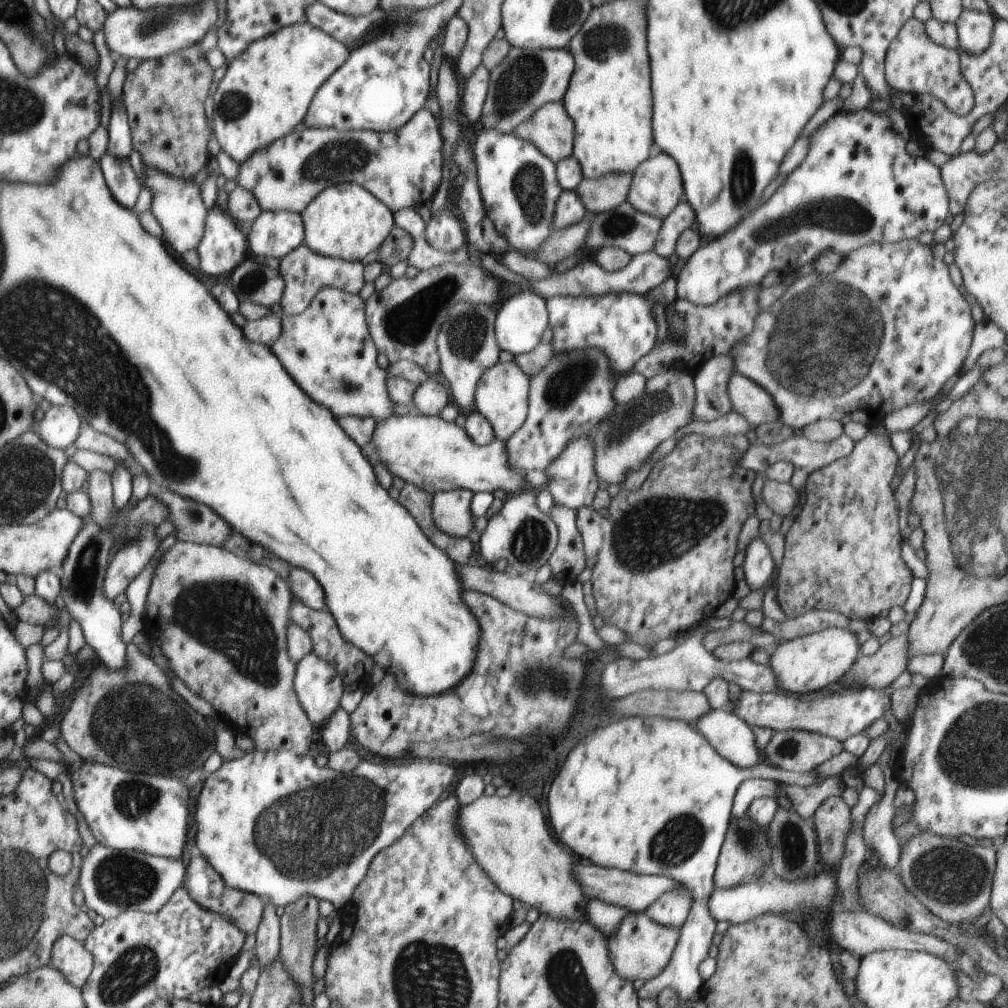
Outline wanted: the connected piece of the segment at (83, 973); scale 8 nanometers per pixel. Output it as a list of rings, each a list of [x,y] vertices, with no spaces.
[[[65,935],[54,942],[51,966],[63,973],[72,986],[82,989],[92,973],[94,964],[92,954],[83,944]]]

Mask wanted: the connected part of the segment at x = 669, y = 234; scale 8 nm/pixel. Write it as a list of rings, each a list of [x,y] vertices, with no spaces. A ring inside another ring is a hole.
[[[687,201],[680,202],[666,218],[658,230],[658,238],[654,244],[654,253],[662,258],[670,257],[675,252],[676,242],[684,230],[695,224],[696,214]]]

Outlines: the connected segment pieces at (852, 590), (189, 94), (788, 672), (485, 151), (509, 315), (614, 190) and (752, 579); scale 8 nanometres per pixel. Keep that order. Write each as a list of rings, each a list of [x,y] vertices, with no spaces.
[[[888,431],[884,432],[884,434],[868,432],[860,442],[856,443],[854,450],[852,450],[849,456],[840,458],[828,464],[828,466],[816,470],[811,476],[808,476],[806,482],[806,502],[804,502],[802,512],[795,518],[794,524],[792,524],[792,527],[785,536],[786,552],[784,552],[784,560],[779,567],[776,582],[778,603],[788,619],[796,619],[798,614],[805,614],[804,602],[812,602],[812,606],[816,606],[816,609],[836,612],[852,620],[863,620],[869,623],[875,618],[888,616],[890,608],[894,606],[903,607],[906,603],[914,576],[904,560],[902,560],[901,550],[904,540],[902,534],[900,534],[899,506],[898,502],[894,500],[894,492],[892,492],[892,486],[890,486],[892,479],[896,475],[896,462],[898,462],[899,457],[896,454],[896,450],[892,448],[888,436],[890,436],[890,432]]]
[[[199,43],[160,60],[142,61],[134,72],[126,74],[122,102],[133,148],[146,166],[176,178],[192,178],[210,160],[207,145],[211,133],[204,102],[214,70]]]
[[[828,628],[777,643],[770,653],[769,666],[778,680],[780,693],[789,696],[817,693],[836,683],[840,676],[844,676],[844,672],[852,668],[860,654],[859,648],[856,634],[849,629]]]
[[[478,127],[474,142],[480,196],[500,236],[521,254],[536,254],[538,246],[552,234],[556,202],[563,190],[557,180],[557,164],[532,142],[516,134],[502,134],[494,128]]]
[[[530,291],[508,298],[496,314],[495,338],[501,350],[514,356],[531,352],[541,343],[544,331],[549,327],[549,315],[546,302],[539,295]]]
[[[614,174],[599,179],[583,179],[575,189],[588,214],[615,210],[627,200],[633,174]]]
[[[760,536],[754,538],[748,544],[743,568],[745,582],[750,586],[751,590],[756,591],[768,586],[775,565],[768,546]]]

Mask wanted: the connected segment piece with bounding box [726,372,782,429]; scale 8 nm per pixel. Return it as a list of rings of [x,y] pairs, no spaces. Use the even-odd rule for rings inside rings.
[[[736,372],[730,376],[726,390],[732,402],[732,411],[743,416],[752,429],[782,418],[770,394],[754,380]]]

